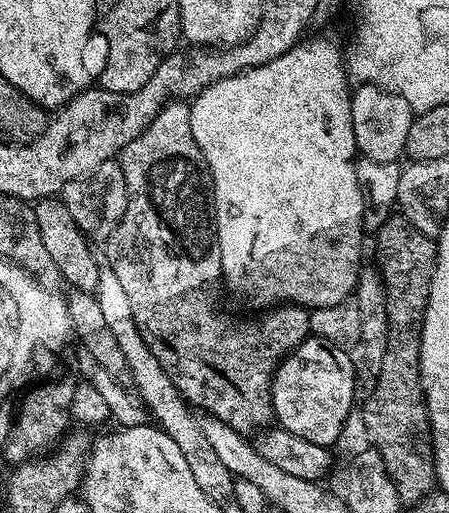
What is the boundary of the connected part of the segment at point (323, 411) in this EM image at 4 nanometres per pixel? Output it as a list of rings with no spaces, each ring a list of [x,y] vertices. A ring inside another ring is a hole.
[[[311,334],[274,370],[270,386],[277,426],[316,445],[333,448],[342,435],[346,418],[356,404],[350,352],[345,347]]]

